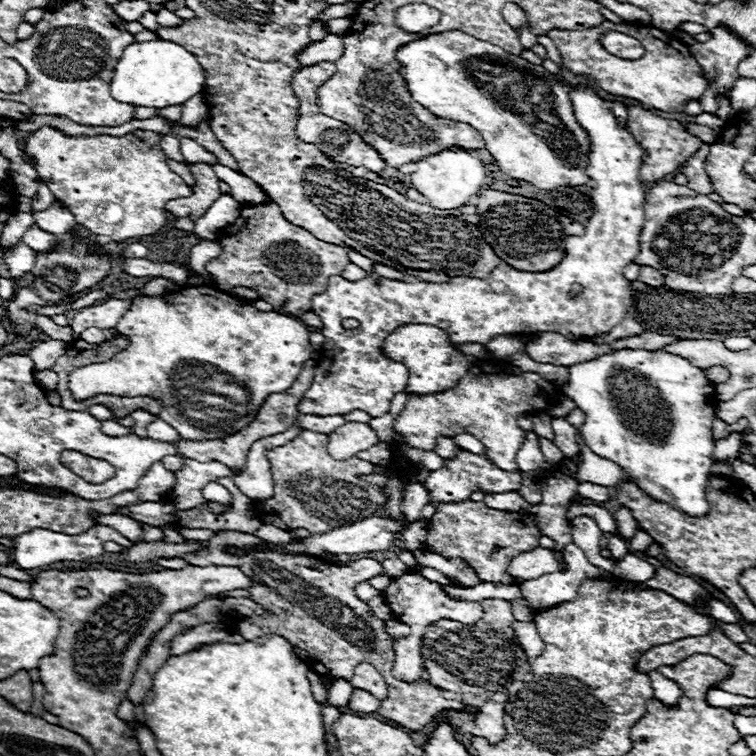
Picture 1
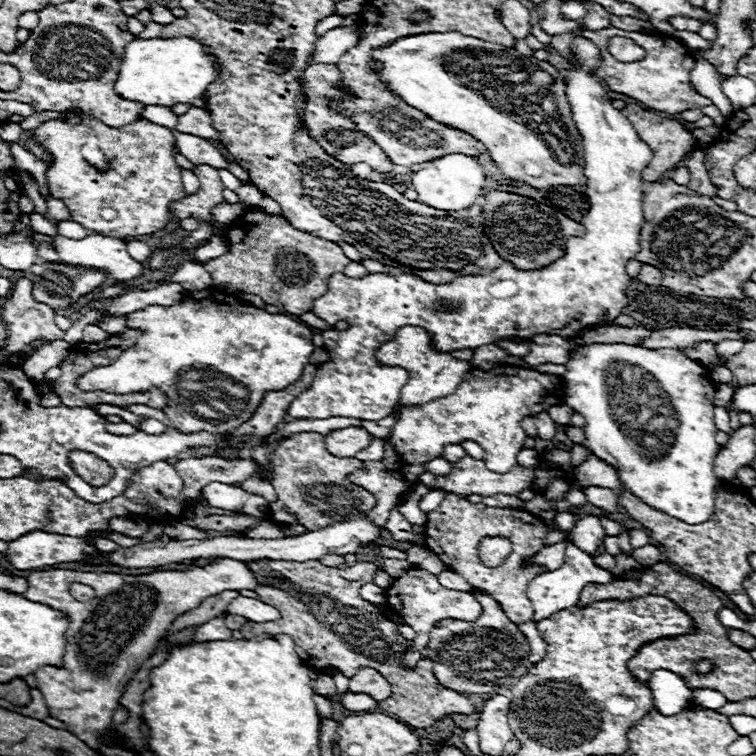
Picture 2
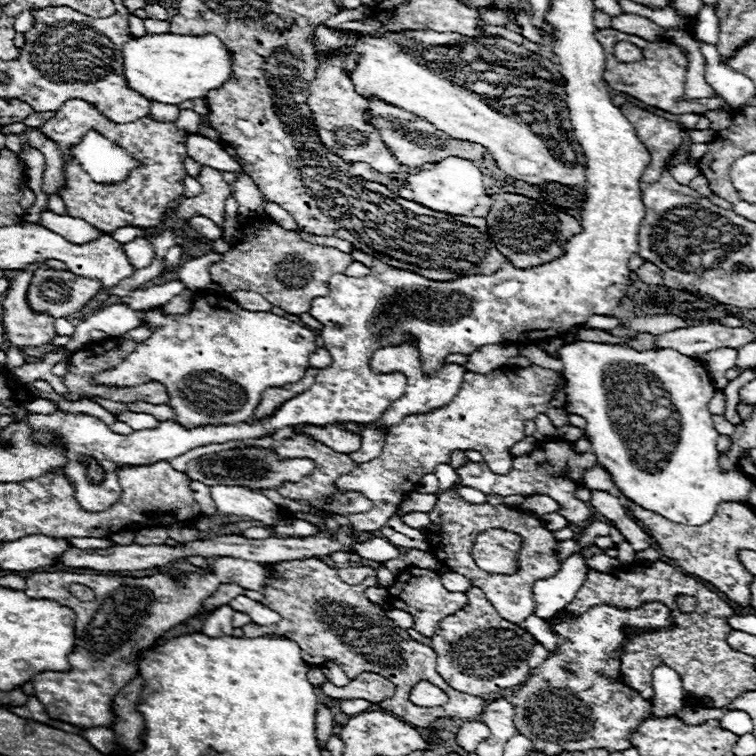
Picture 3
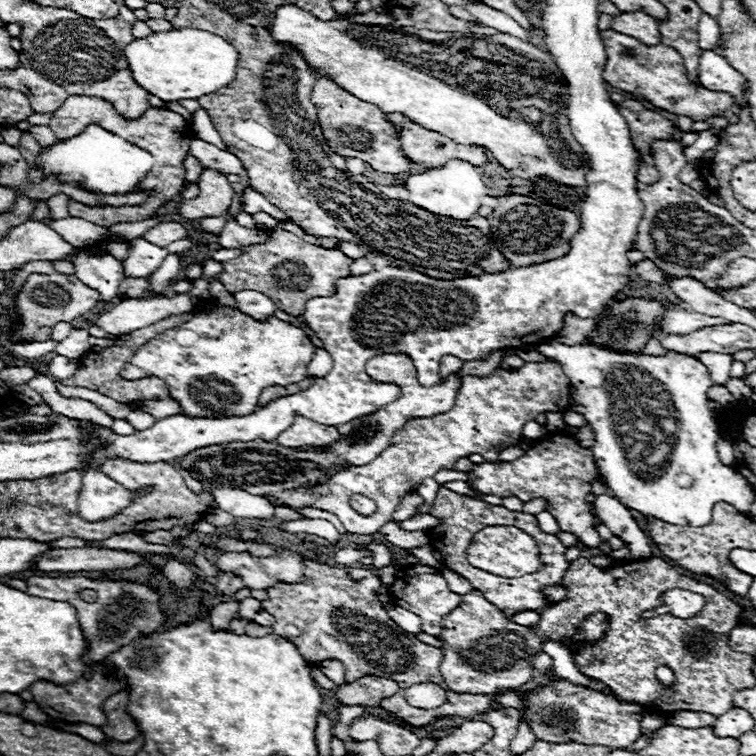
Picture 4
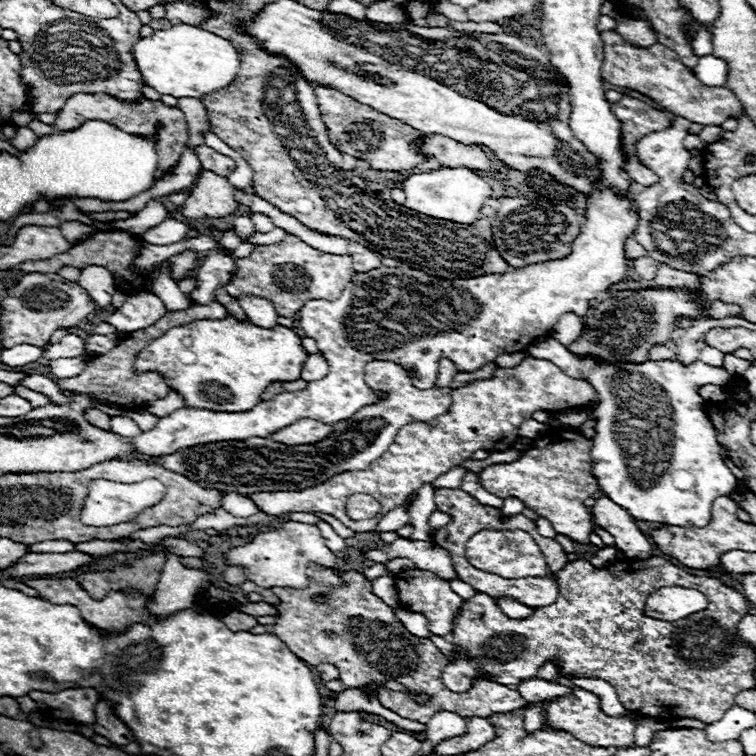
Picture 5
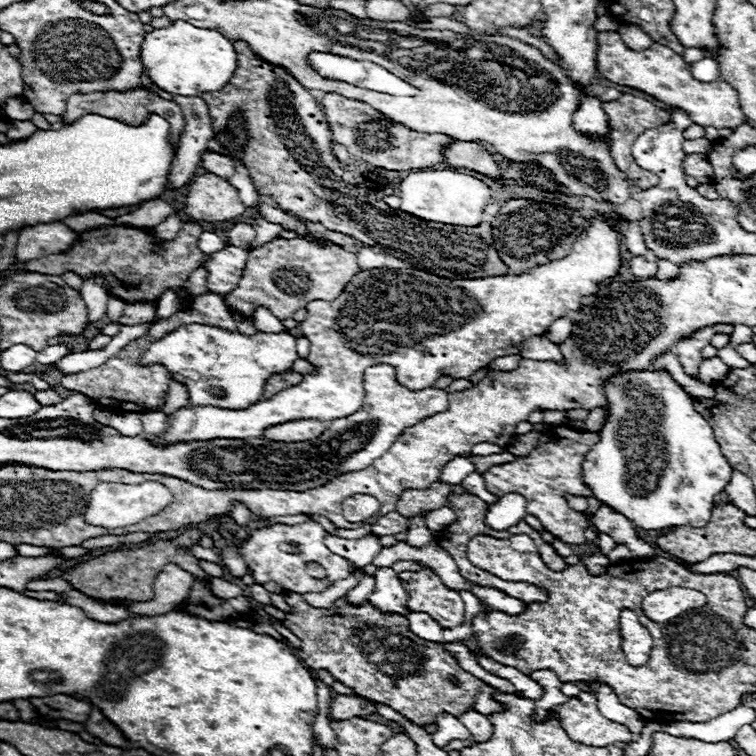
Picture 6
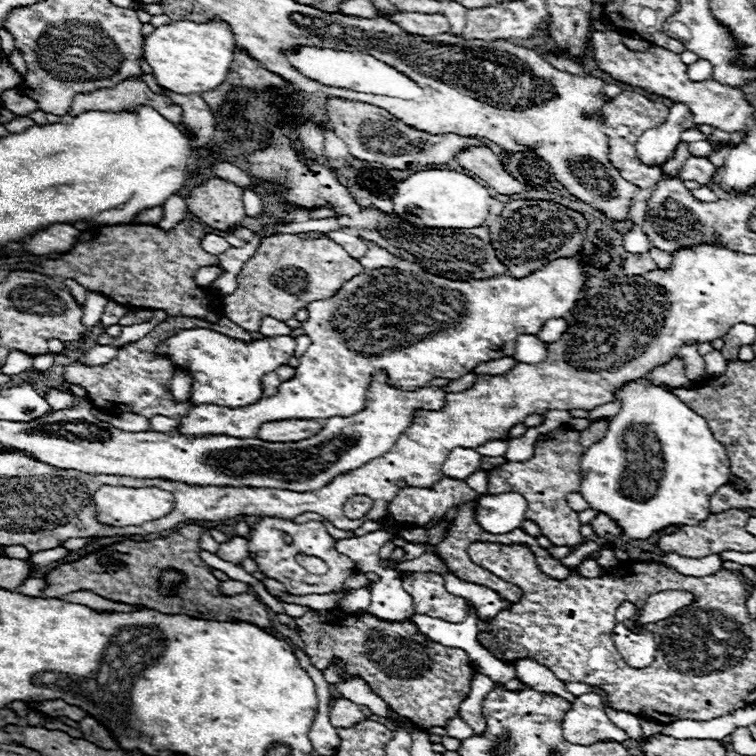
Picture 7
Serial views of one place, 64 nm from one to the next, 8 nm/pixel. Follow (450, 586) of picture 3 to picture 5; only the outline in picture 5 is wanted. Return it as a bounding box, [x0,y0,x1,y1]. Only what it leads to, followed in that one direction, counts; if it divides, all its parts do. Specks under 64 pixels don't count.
[450,578,476,600]

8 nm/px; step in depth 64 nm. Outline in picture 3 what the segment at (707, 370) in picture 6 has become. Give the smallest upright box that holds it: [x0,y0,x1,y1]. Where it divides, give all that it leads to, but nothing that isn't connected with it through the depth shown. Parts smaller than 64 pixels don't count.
[562,342,754,526]

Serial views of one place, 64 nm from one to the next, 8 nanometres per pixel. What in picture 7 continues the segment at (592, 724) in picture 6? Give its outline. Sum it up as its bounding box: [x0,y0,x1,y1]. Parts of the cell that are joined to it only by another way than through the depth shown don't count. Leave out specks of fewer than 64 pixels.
[564,694,630,744]

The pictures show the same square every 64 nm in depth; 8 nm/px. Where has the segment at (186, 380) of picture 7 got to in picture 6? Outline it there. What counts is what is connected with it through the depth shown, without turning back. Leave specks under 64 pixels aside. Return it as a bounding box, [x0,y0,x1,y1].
[160,382,190,414]

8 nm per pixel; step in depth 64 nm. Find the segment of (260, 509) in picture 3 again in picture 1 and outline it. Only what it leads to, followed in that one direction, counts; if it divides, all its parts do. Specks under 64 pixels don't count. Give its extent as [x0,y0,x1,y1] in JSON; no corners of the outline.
[202,482,232,502]

